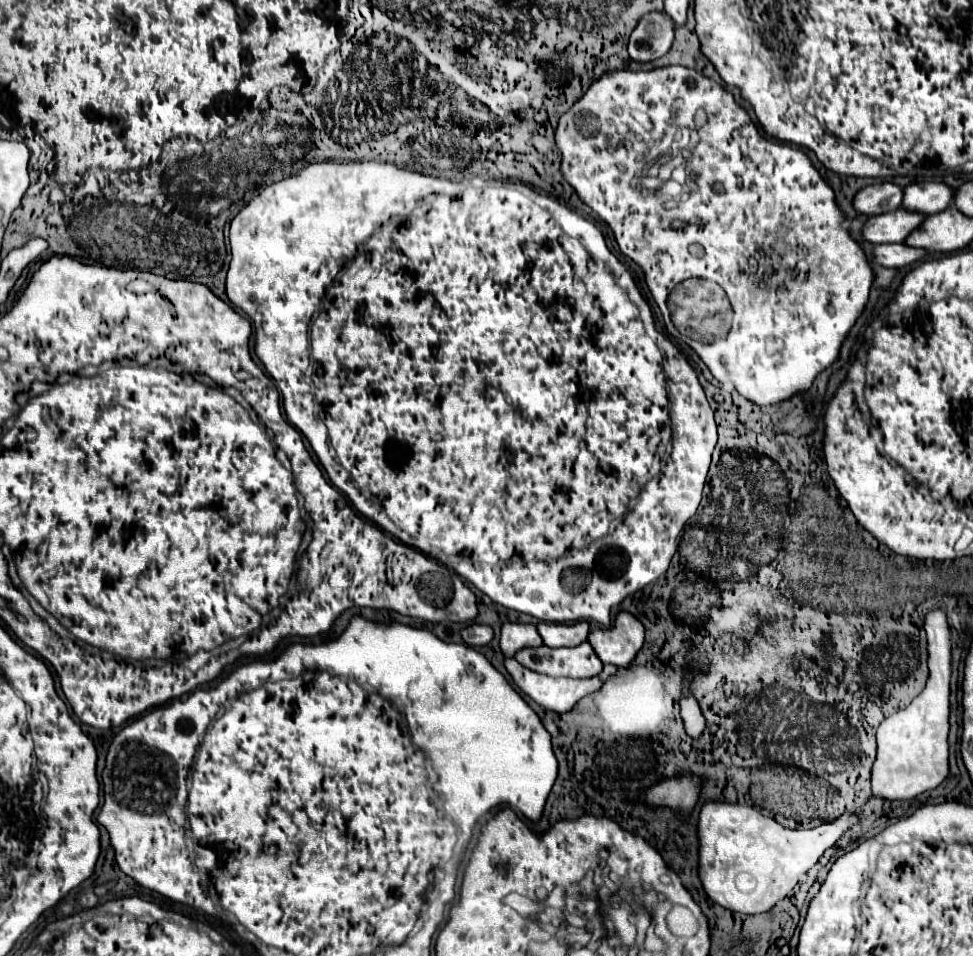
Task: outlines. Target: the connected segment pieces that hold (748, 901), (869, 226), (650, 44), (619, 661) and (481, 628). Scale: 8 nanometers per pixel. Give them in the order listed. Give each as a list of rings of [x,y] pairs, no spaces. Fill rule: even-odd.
[[[708,801],[702,805],[698,815],[698,877],[704,885],[706,895],[736,913],[766,913],[790,895],[796,883],[808,873],[808,869],[820,859],[820,855],[832,847],[846,829],[850,829],[858,821],[856,813],[844,813],[832,823],[822,823],[814,829],[786,829],[776,823],[772,817],[762,815],[758,809],[740,805],[740,803],[722,803]]]
[[[896,209],[892,213],[880,213],[868,217],[862,239],[878,245],[878,243],[902,243],[910,231],[914,231],[924,217],[920,213],[910,213],[904,209]]]
[[[652,11],[642,17],[638,29],[628,41],[628,55],[632,61],[648,63],[668,53],[674,41],[674,21],[666,13]]]
[[[620,611],[612,627],[592,629],[588,643],[604,665],[628,667],[644,643],[644,625],[632,613]]]
[[[472,623],[472,625],[468,625],[468,627],[464,627],[464,629],[460,631],[460,637],[462,637],[462,641],[464,641],[466,645],[470,645],[470,647],[482,647],[482,645],[486,645],[486,643],[492,641],[494,633],[492,633],[492,629],[490,629],[488,625]]]

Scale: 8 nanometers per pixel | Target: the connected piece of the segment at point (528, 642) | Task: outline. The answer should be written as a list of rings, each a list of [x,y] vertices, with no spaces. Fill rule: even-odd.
[[[504,623],[500,631],[500,651],[504,657],[514,657],[514,653],[522,647],[540,647],[542,637],[538,635],[534,625],[520,623]]]

